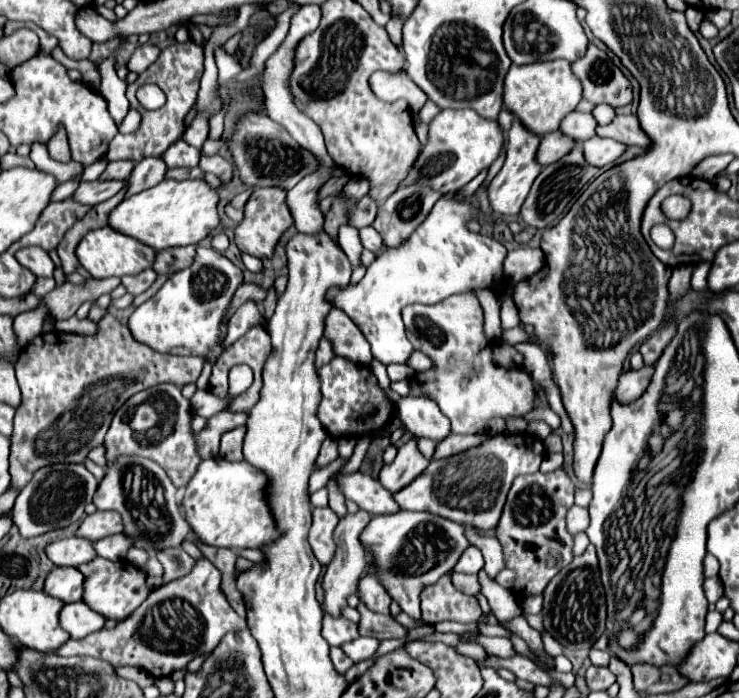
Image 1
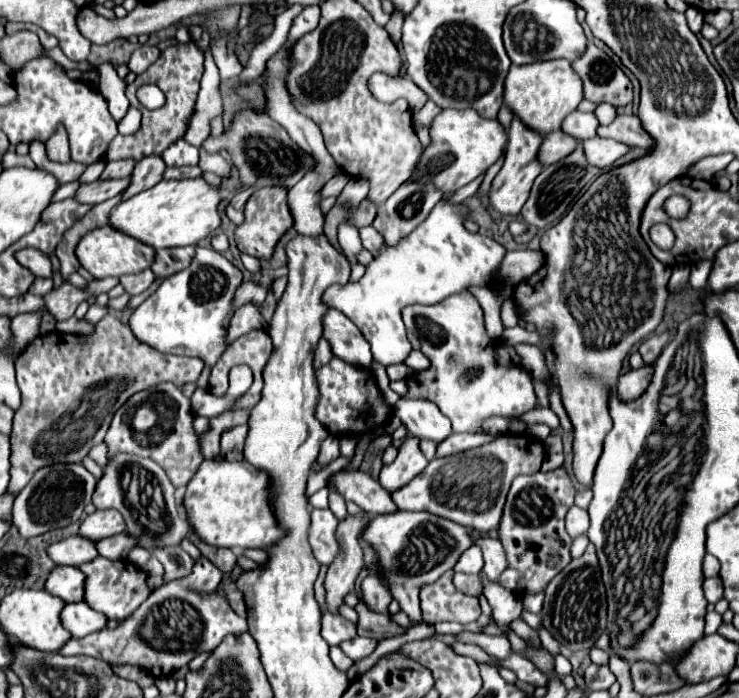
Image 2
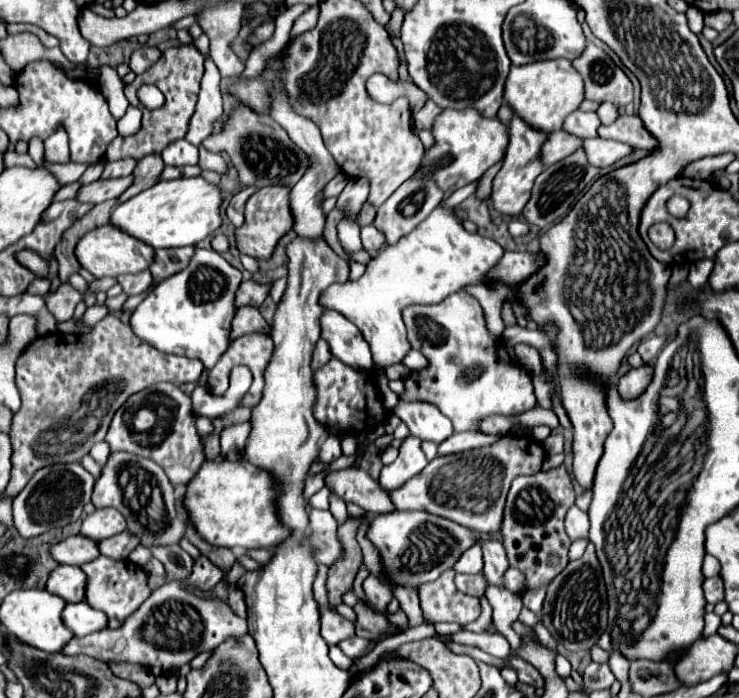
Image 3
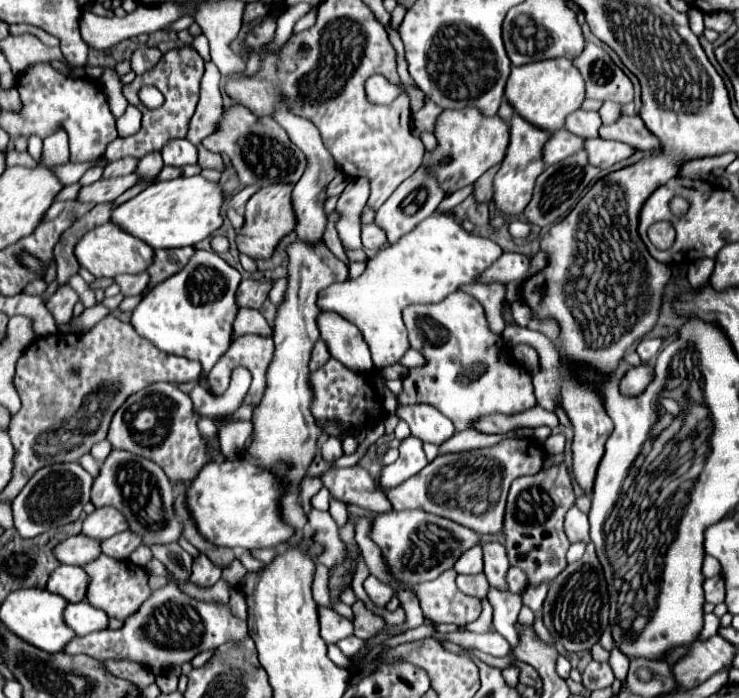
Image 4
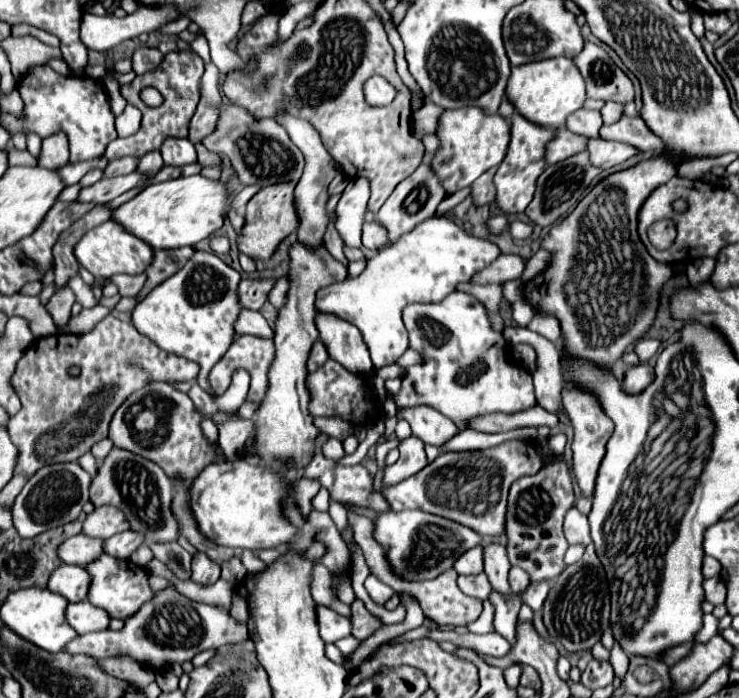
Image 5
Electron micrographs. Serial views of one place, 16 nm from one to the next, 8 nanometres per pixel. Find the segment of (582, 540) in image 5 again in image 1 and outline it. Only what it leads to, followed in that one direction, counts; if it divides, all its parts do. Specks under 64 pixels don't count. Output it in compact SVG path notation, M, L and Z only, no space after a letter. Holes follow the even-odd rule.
M572 506L568 510L568 516L566 516L566 528L572 536L580 534L580 532L586 532L590 524L590 518L588 518L588 510L586 508L580 508L580 506Z

